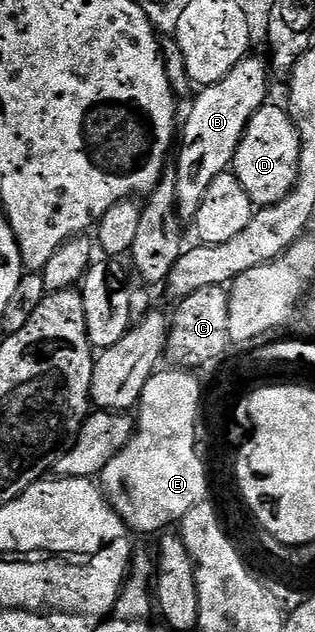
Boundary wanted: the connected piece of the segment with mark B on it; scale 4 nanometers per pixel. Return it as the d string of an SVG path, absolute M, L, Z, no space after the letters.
M247 56L229 75L225 75L225 79L202 86L198 90L199 98L197 93L190 102L187 122L181 125L181 141L187 146L173 163L177 175L177 207L180 217L184 219L195 218L197 211L201 211L201 203L205 203L205 194L209 192L213 179L234 166L237 147L249 127L249 119L253 119L261 106L268 104L267 92L271 89L272 74L268 62L255 56Z

